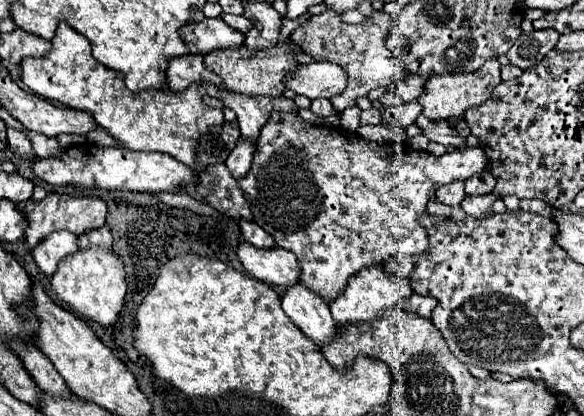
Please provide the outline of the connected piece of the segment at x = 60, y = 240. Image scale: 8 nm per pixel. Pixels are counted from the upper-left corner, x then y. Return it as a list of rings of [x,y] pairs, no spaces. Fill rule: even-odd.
[[[58,231],[54,235],[48,235],[38,247],[34,247],[32,255],[38,267],[48,277],[52,277],[58,267],[58,261],[74,251],[78,251],[78,237],[70,235],[70,231]]]

